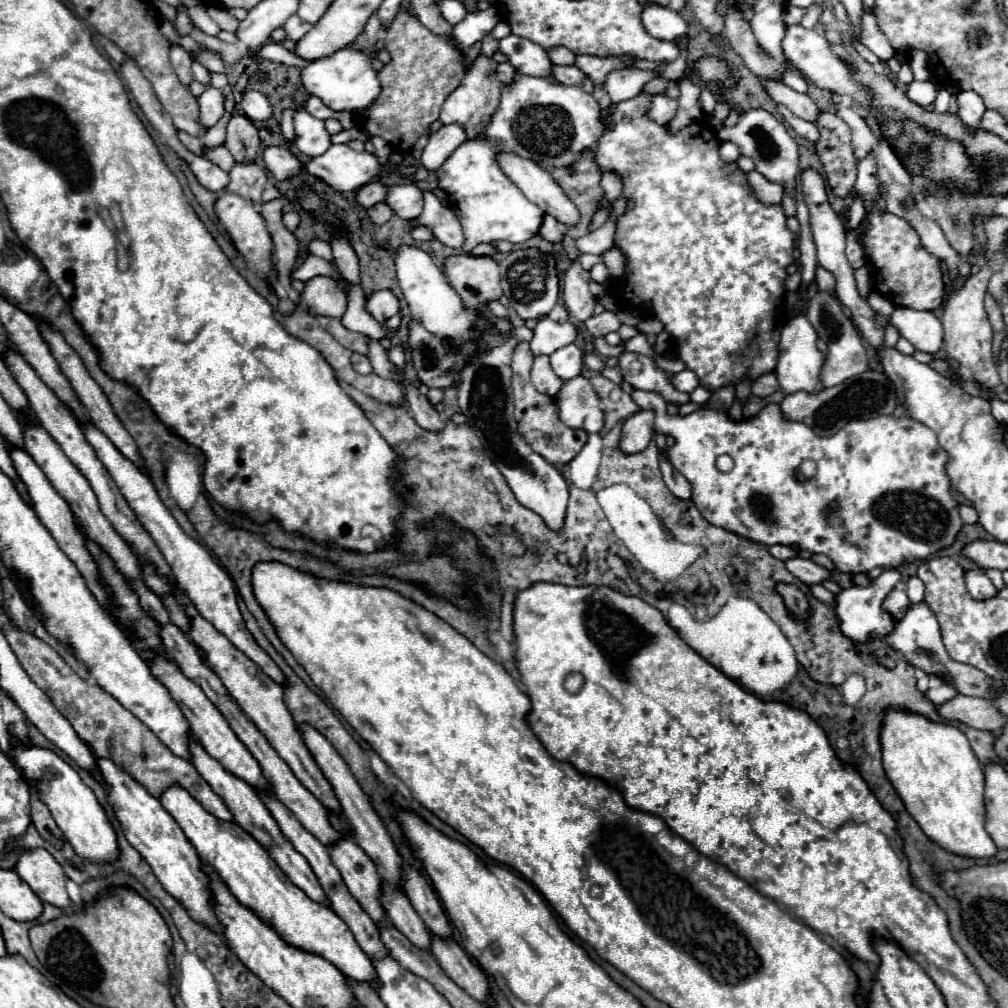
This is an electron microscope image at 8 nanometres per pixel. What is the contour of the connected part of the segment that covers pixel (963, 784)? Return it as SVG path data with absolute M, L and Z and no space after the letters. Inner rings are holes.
M888 710L880 740L886 776L922 832L950 854L974 860L994 858L998 848L986 834L986 808L982 802L984 770L968 738L950 724Z

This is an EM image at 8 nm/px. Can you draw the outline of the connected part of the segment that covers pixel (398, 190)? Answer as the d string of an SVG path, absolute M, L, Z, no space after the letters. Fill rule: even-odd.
M394 184L388 186L388 194L384 204L388 204L396 216L402 218L418 218L422 212L422 192L416 184Z

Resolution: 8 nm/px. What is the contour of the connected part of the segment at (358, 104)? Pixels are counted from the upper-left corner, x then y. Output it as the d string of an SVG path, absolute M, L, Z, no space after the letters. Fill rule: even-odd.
M344 46L342 50L318 58L310 62L306 68L302 68L300 82L308 94L318 96L330 110L360 110L370 106L378 94L380 94L380 82L378 82L378 72L372 68L374 62L374 52L380 46L372 46L370 50L358 50L352 46Z

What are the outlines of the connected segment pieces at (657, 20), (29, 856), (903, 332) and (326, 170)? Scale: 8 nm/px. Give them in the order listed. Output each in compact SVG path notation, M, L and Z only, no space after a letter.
M644 4L642 8L642 24L646 32L658 40L678 44L682 38L688 36L688 22L666 6L658 4Z
M44 848L22 852L14 870L38 894L42 902L50 902L58 908L72 908L72 902L64 888L66 874Z
M898 306L888 322L896 326L900 336L914 344L916 350L934 354L942 348L942 324L932 312Z
M334 144L322 156L312 158L306 170L330 184L336 192L348 192L372 182L382 166L376 156L366 150L354 152L348 144Z

